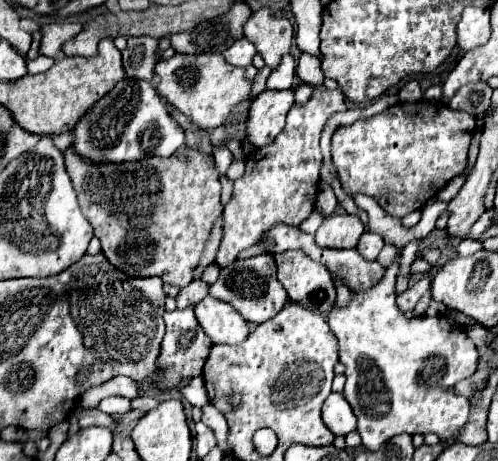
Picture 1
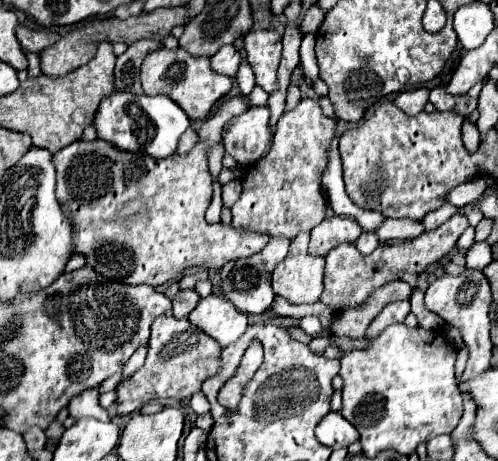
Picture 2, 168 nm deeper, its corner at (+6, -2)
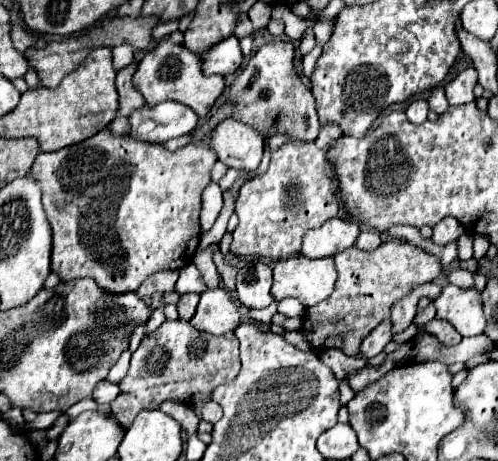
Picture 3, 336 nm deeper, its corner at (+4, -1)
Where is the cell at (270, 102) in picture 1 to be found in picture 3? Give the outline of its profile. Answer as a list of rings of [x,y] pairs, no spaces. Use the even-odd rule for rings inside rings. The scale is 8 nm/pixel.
[[[224,119],[214,131],[210,147],[230,169],[240,171],[256,171],[262,153],[264,153],[264,139],[250,127],[234,119]]]

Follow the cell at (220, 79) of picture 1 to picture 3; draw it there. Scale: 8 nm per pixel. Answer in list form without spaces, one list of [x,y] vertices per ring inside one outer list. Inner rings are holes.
[[[162,39],[152,51],[144,55],[144,59],[138,63],[138,69],[132,79],[134,87],[144,95],[146,105],[154,107],[162,101],[178,101],[182,105],[188,105],[196,111],[198,117],[206,117],[214,105],[214,101],[224,91],[224,77],[210,75],[206,77],[202,73],[202,61],[192,51],[186,51],[184,45],[176,45],[168,39]]]

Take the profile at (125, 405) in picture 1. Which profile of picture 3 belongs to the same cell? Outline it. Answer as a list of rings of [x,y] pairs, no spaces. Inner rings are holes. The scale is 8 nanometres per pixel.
[[[104,379],[104,381],[98,383],[98,387],[94,389],[92,399],[94,399],[98,405],[104,405],[104,403],[112,403],[112,401],[118,397],[118,393],[120,393],[118,385],[116,385],[116,383],[110,383],[110,381]]]

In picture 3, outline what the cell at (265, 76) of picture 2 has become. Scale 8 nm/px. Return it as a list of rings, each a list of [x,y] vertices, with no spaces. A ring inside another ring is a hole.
[[[274,41],[260,47],[260,51],[248,61],[244,71],[232,83],[228,103],[236,105],[232,119],[250,123],[262,137],[284,133],[288,141],[316,141],[318,137],[318,113],[310,89],[300,81],[294,69],[294,45],[290,41]]]

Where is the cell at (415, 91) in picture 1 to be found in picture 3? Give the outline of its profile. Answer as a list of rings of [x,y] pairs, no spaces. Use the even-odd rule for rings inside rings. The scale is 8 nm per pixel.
[[[414,99],[406,109],[406,117],[410,119],[410,123],[424,123],[428,117],[428,103],[424,99]]]

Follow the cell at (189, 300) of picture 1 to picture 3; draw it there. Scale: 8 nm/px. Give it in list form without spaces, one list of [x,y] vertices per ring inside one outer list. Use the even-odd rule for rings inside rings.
[[[186,293],[180,297],[178,301],[178,315],[182,321],[190,321],[194,311],[196,311],[196,305],[198,305],[198,295],[196,293]]]

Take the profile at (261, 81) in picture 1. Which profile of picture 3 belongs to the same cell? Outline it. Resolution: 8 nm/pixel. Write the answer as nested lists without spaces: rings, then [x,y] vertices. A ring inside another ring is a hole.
[[[104,129],[82,143],[54,153],[38,153],[30,175],[40,181],[42,205],[52,227],[50,271],[56,273],[62,283],[90,277],[102,291],[120,295],[136,291],[158,271],[178,271],[186,267],[200,241],[200,195],[210,183],[214,163],[216,155],[210,149],[210,133],[200,143],[188,143],[184,149],[170,153],[154,143],[118,137]]]

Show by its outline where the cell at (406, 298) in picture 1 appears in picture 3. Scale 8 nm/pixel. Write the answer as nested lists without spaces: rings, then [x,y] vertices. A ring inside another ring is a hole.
[[[384,321],[384,323],[380,323],[380,325],[362,341],[360,357],[362,357],[362,359],[370,359],[370,357],[378,355],[390,341],[392,341],[392,325],[390,325],[390,321]]]

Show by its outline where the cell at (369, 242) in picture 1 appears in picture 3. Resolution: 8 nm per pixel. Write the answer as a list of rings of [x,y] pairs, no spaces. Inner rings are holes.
[[[362,231],[362,233],[358,235],[356,247],[358,247],[358,249],[362,249],[362,251],[372,251],[372,249],[374,249],[374,247],[378,247],[380,243],[382,243],[380,233],[376,233],[376,231]]]

